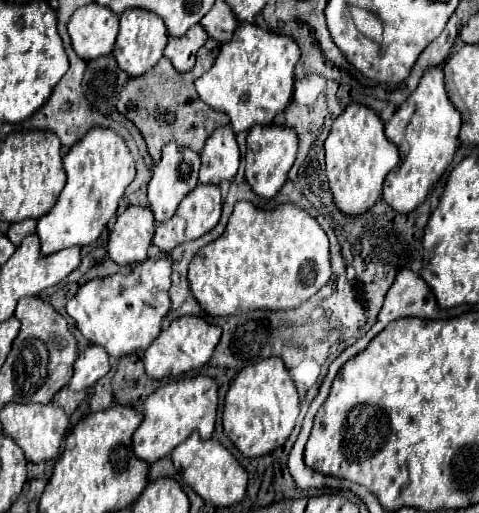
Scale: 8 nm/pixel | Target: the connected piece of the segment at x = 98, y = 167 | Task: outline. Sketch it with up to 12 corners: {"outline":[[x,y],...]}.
{"outline":[[110,128],[64,156],[44,256],[98,240],[136,164]]}

